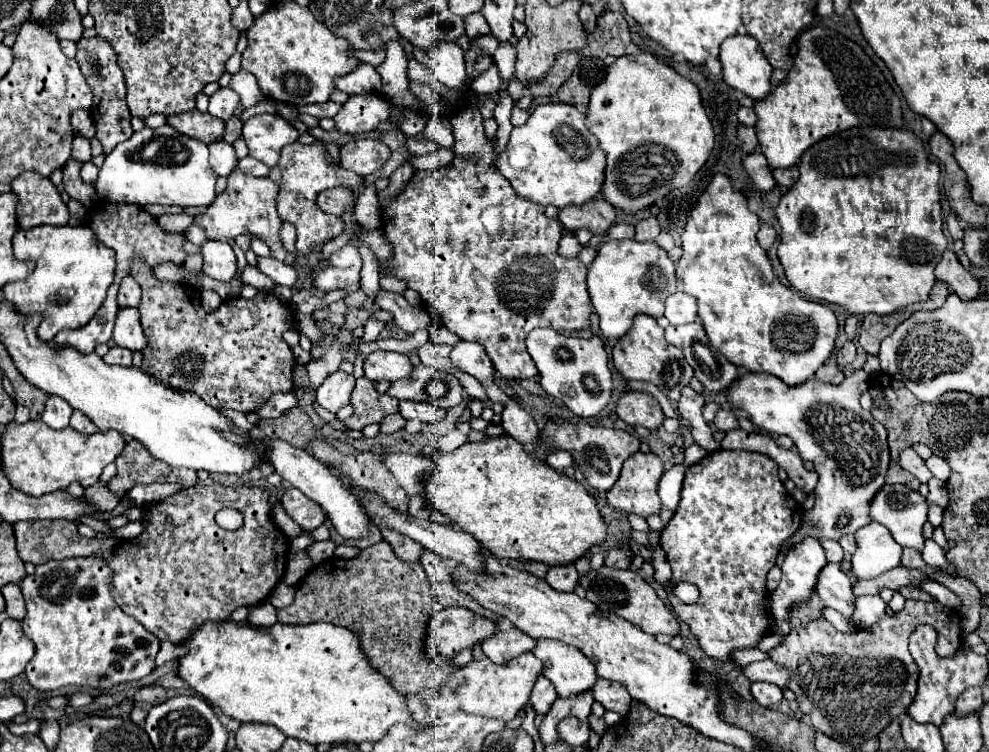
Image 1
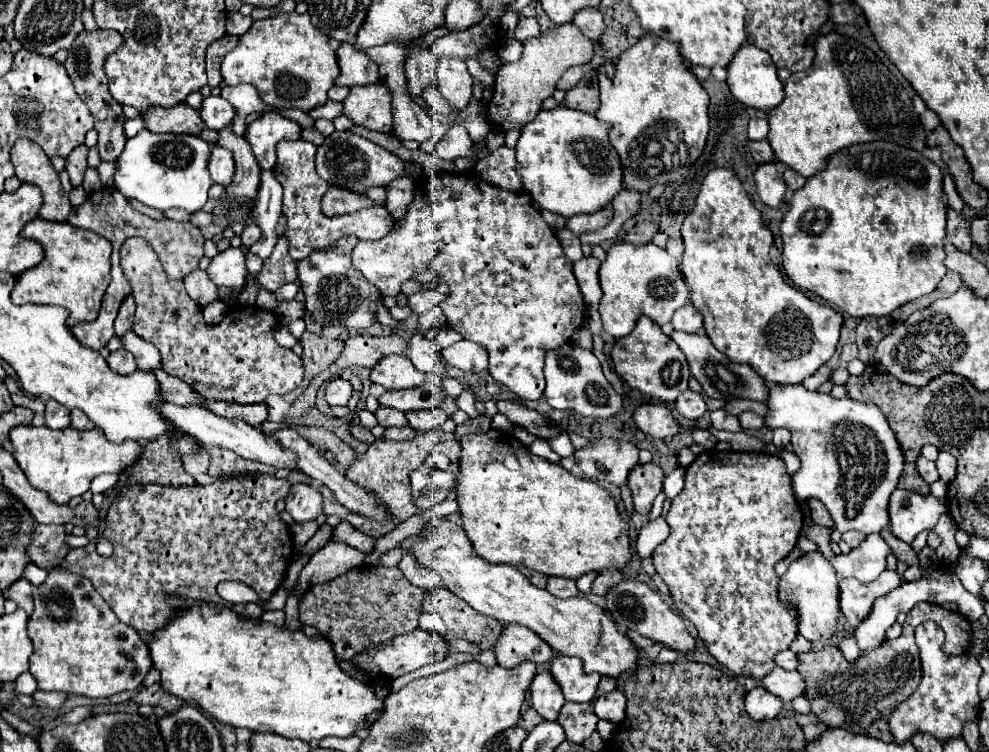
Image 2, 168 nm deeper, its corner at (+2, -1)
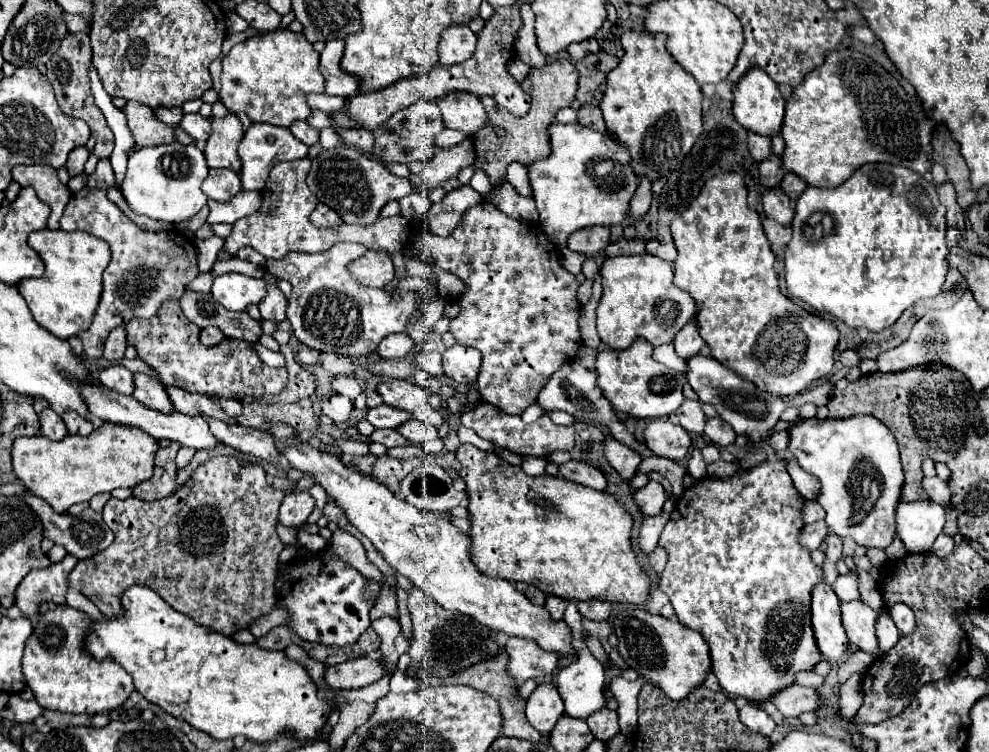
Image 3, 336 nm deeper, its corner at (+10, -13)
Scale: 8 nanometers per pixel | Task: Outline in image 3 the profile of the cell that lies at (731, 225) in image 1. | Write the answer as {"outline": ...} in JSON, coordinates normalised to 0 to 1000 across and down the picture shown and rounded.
{"outline":[[[726,231],[718,237],[706,263],[679,293],[679,314],[686,332],[686,343],[681,348],[681,378],[704,399],[706,441],[728,484],[781,527],[807,524],[823,505],[841,495],[847,436],[831,420],[803,404],[789,388],[787,367],[783,362],[785,340],[770,306],[768,287],[764,279],[756,277],[754,261],[756,253],[750,231]]]}

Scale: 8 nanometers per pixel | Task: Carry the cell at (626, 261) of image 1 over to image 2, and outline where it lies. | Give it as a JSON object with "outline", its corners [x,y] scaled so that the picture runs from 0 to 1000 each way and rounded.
{"outline":[[[627,322],[627,324],[619,324],[613,335],[613,346],[607,351],[607,380],[609,380],[609,399],[607,399],[607,418],[609,418],[609,431],[611,431],[611,441],[617,444],[619,449],[631,449],[637,444],[637,439],[641,436],[643,426],[651,418],[657,426],[661,426],[663,431],[673,431],[679,426],[679,418],[684,410],[692,407],[696,402],[696,383],[692,378],[692,370],[686,359],[686,348],[684,343],[679,343],[671,330],[665,330],[663,324],[649,324],[649,327],[641,327],[635,322]]]}

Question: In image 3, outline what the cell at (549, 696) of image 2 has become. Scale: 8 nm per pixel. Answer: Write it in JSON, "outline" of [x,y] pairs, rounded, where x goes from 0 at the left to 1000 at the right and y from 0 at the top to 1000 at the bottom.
{"outline":[[[548,907],[532,931],[532,955],[548,976],[554,976],[570,949],[570,934],[560,910]]]}

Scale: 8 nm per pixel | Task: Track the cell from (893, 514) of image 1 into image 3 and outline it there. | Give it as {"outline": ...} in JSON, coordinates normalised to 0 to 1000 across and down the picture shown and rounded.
{"outline":[[[942,665],[910,668],[906,694],[908,713],[916,723],[918,734],[938,734],[954,702],[957,678]]]}

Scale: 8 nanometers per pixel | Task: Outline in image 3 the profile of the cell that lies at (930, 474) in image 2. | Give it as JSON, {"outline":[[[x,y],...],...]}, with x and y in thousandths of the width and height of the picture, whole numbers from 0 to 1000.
{"outline":[[[934,636],[932,638],[934,652],[938,654],[940,665],[950,668],[952,673],[961,673],[961,652],[959,652],[959,641],[952,636]]]}

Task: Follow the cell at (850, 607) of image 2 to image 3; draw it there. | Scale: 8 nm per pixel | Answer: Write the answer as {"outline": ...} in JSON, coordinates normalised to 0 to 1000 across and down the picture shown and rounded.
{"outline":[[[872,798],[866,801],[851,801],[851,830],[868,864],[874,864],[888,872],[888,851],[886,851],[886,814],[874,803]]]}

